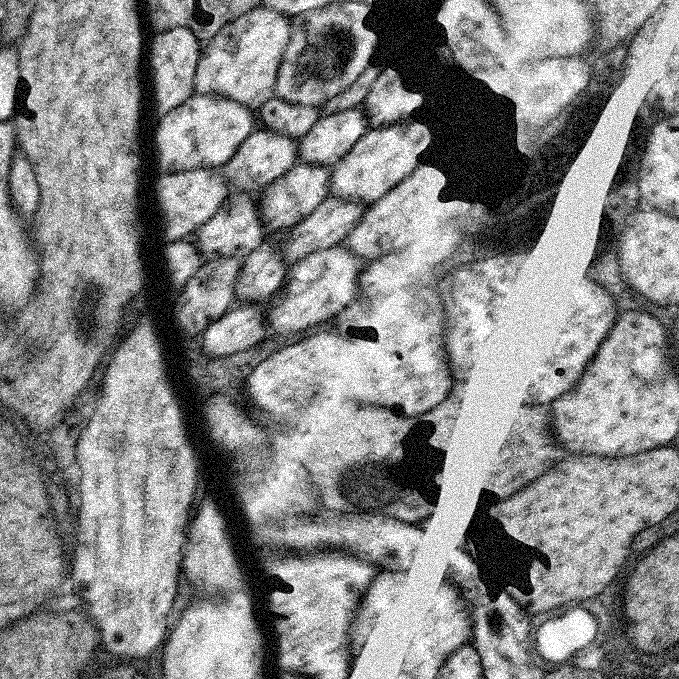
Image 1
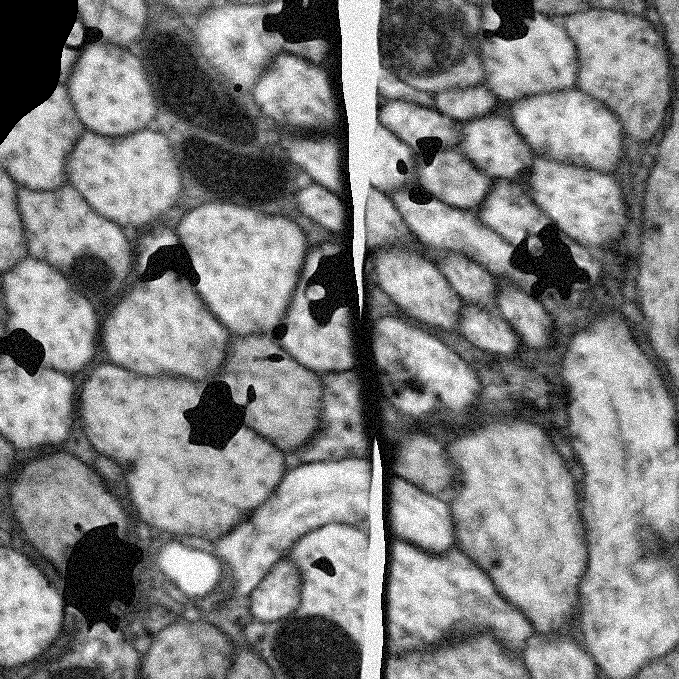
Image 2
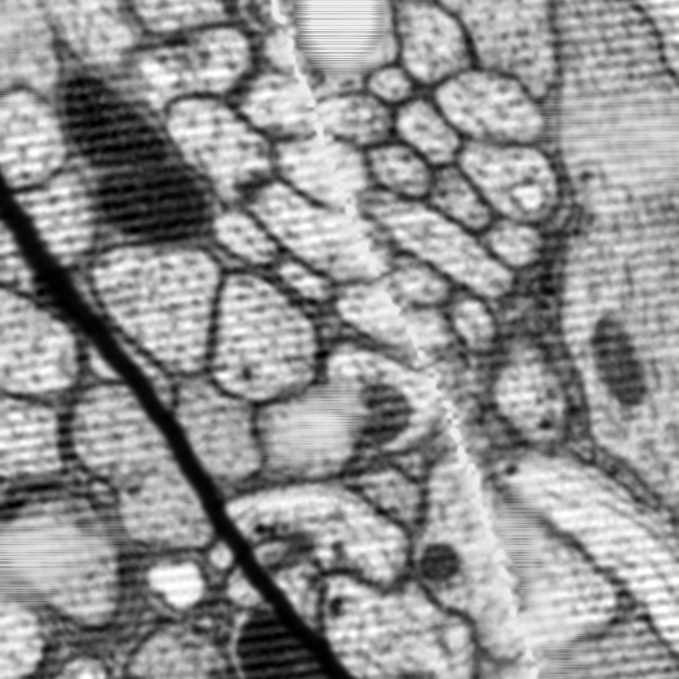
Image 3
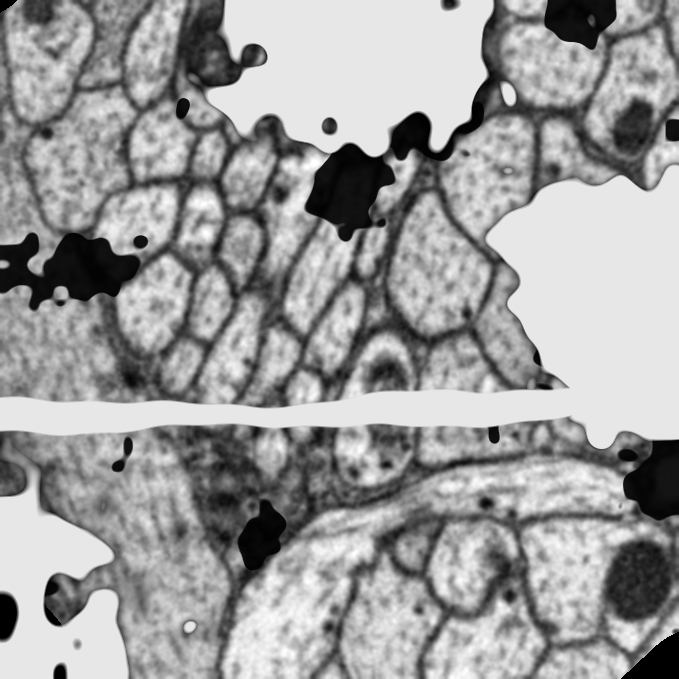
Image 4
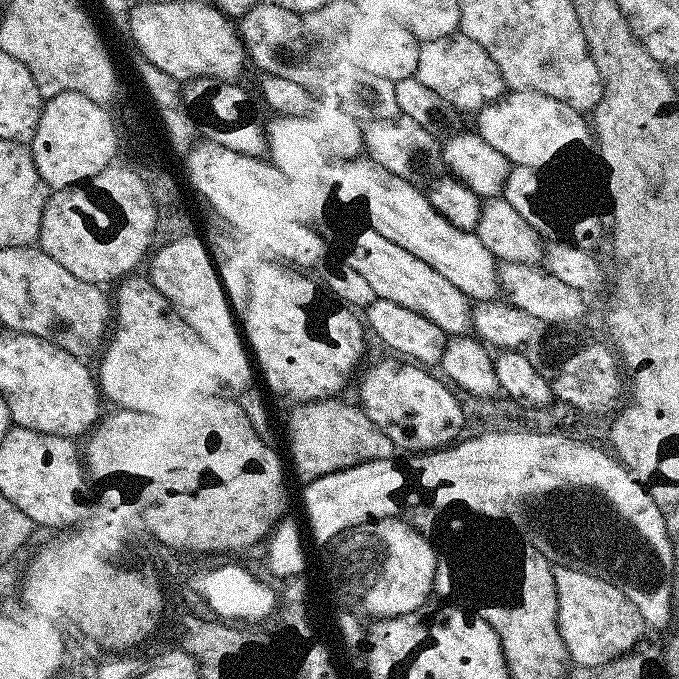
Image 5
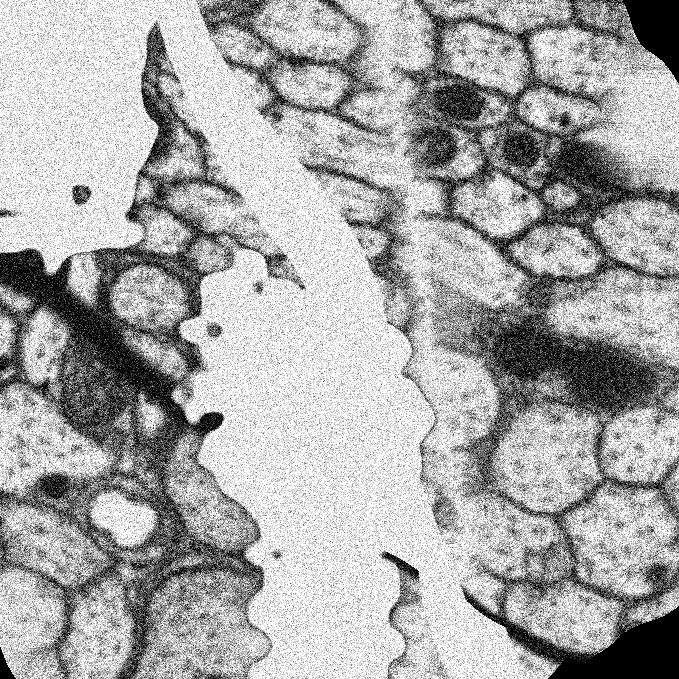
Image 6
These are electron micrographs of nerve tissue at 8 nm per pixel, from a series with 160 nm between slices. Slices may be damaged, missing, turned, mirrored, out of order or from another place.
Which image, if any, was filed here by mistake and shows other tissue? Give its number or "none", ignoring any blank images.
none

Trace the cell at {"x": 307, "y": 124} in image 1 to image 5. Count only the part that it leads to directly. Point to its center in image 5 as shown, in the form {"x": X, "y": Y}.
{"x": 441, "y": 121}

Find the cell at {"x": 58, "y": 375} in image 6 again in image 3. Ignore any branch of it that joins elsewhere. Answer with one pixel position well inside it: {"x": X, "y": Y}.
{"x": 346, "y": 535}

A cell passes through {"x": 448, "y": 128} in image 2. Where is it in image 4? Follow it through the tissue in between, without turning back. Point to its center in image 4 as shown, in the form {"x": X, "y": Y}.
{"x": 249, "y": 168}

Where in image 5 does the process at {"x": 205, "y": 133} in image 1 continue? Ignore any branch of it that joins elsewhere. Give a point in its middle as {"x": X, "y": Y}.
{"x": 533, "y": 130}

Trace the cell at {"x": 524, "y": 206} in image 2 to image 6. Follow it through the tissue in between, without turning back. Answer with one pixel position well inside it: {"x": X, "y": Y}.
{"x": 323, "y": 87}

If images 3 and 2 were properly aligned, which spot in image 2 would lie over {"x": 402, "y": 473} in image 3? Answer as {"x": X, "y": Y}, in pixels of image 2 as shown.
{"x": 466, "y": 474}

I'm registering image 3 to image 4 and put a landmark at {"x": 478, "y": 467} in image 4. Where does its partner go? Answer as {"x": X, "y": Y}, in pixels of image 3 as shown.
{"x": 327, "y": 504}

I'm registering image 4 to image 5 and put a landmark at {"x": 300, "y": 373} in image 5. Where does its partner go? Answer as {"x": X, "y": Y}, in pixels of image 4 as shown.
{"x": 443, "y": 322}

